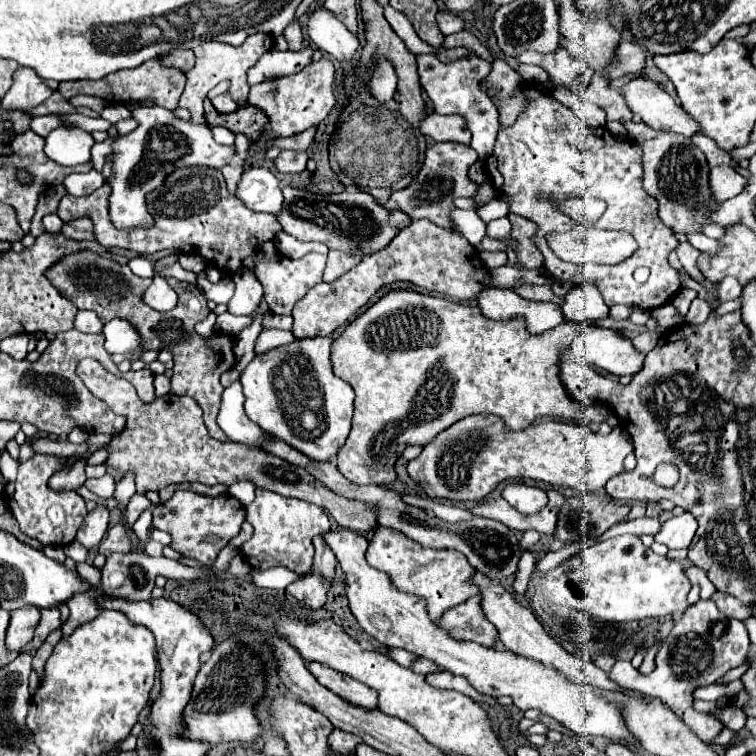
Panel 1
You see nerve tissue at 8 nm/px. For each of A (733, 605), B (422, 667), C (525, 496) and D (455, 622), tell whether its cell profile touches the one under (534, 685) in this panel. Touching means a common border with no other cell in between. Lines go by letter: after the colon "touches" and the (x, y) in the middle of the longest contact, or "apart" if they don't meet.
A: apart
B: touches (433, 661)
C: apart
D: touches (460, 639)

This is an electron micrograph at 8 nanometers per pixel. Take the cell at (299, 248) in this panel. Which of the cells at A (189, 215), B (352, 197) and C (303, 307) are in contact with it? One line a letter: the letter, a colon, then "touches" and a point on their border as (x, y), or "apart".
A: touches (290, 257)
B: touches (305, 241)
C: apart

